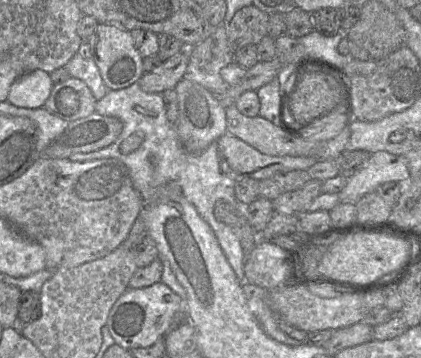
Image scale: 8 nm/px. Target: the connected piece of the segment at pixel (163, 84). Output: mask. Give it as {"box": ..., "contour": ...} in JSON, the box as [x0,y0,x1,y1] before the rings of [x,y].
{"box":[138,49,189,93],"contour":[[[184,49],[164,61],[158,68],[144,73],[138,80],[139,85],[147,93],[162,93],[165,90],[174,89],[183,79],[188,64],[189,49]]]}

